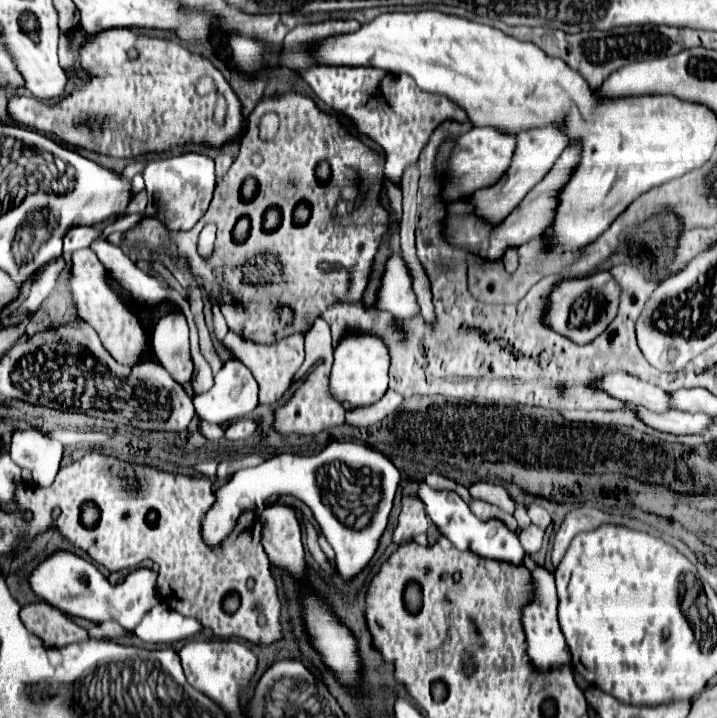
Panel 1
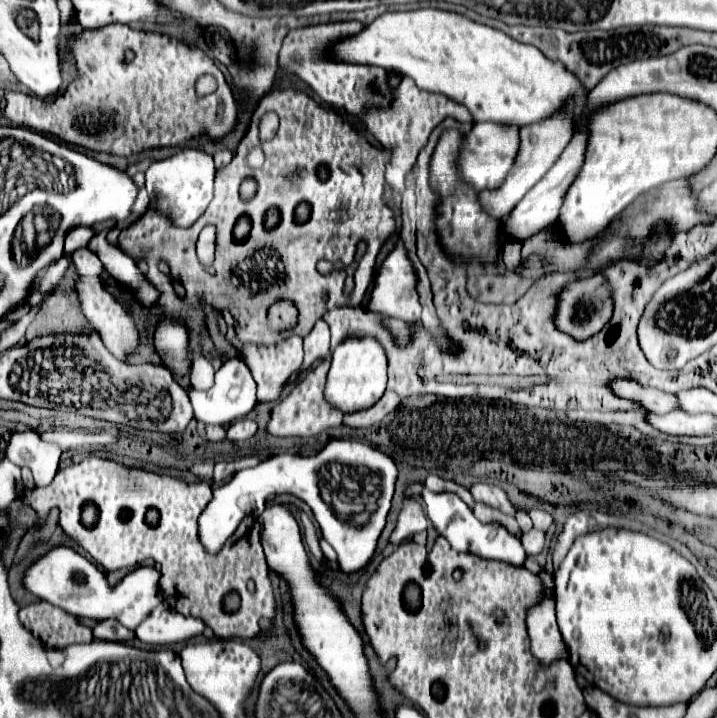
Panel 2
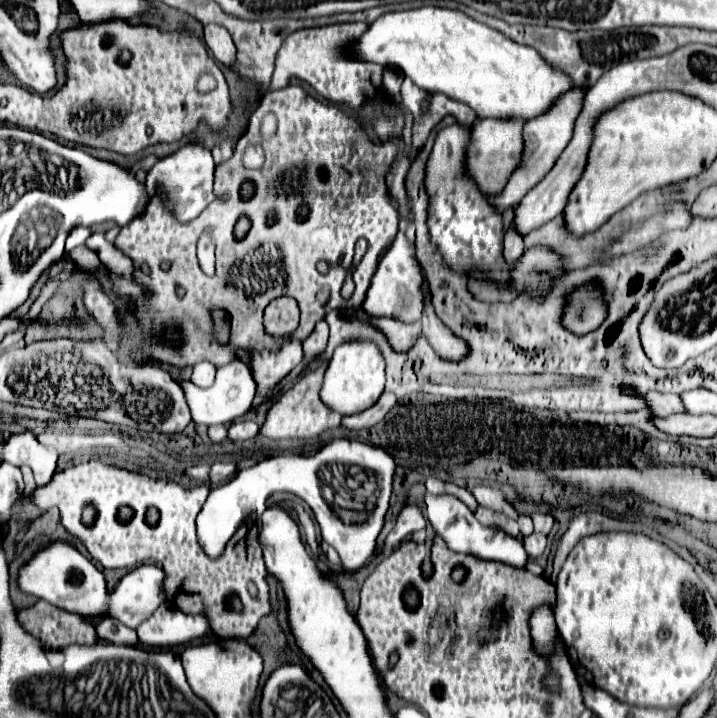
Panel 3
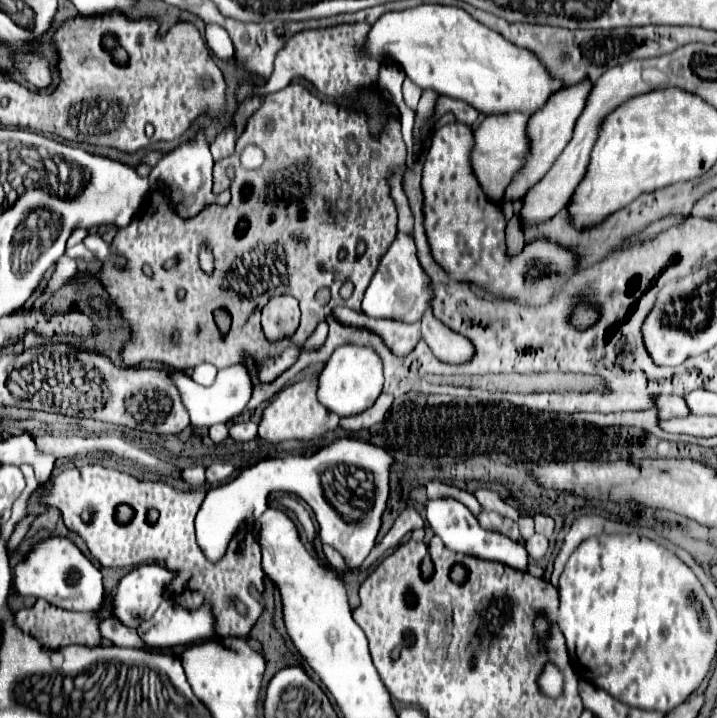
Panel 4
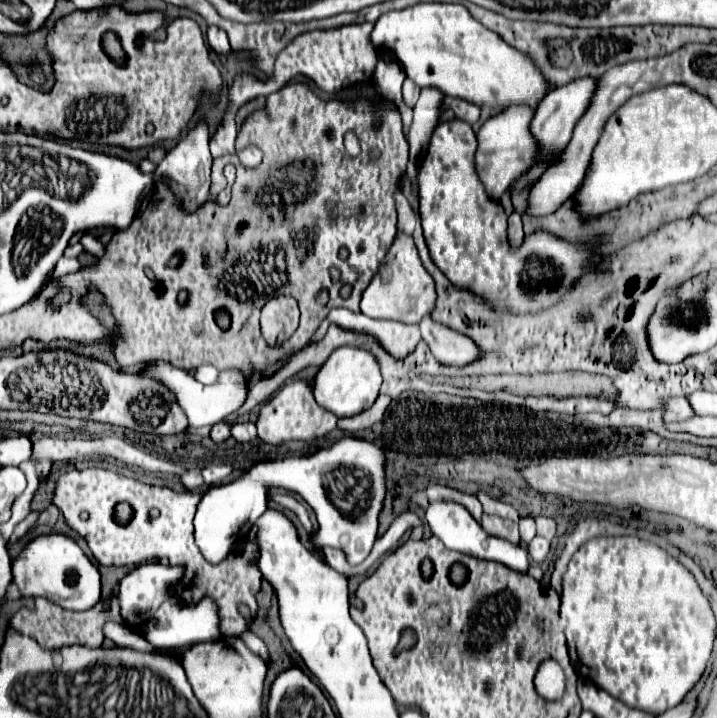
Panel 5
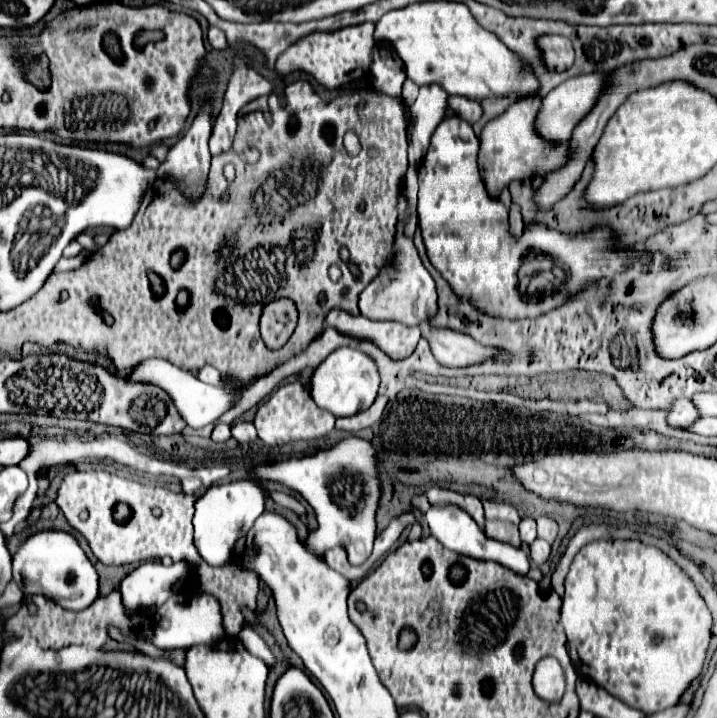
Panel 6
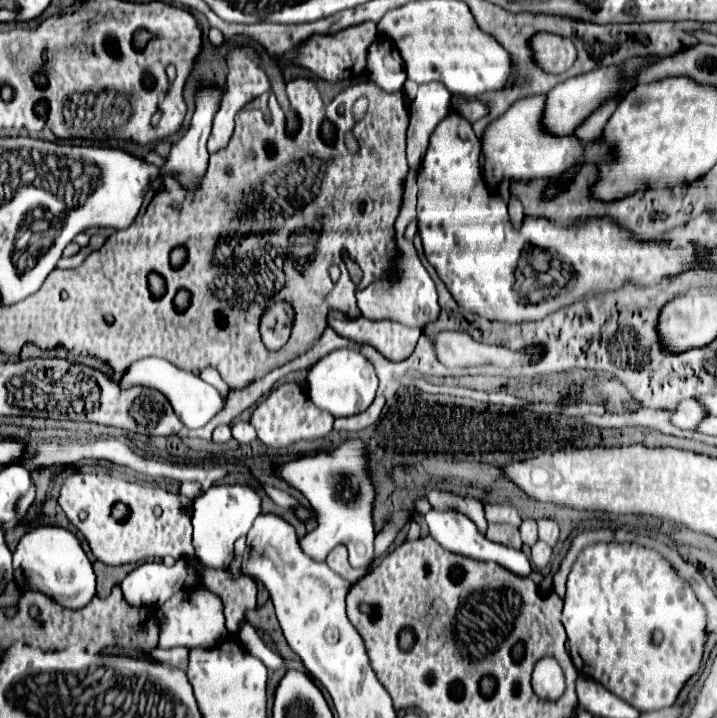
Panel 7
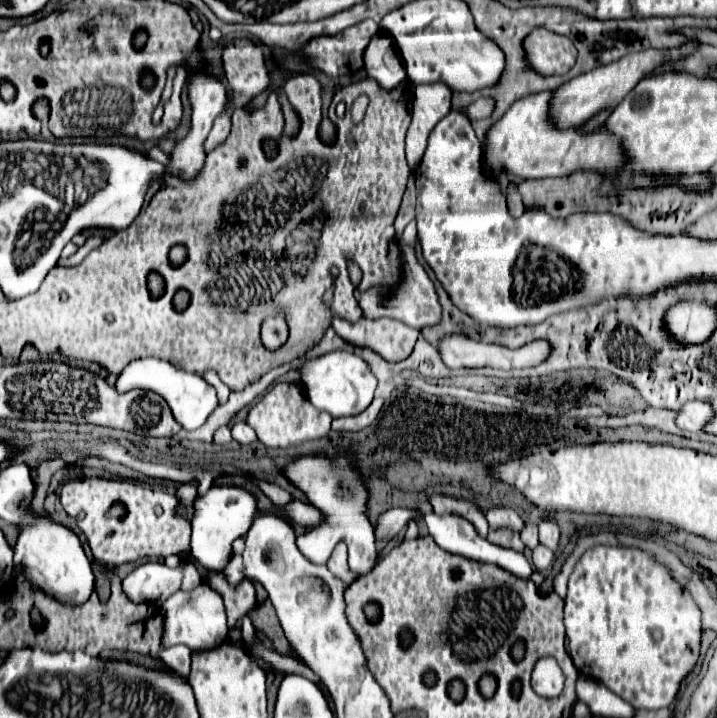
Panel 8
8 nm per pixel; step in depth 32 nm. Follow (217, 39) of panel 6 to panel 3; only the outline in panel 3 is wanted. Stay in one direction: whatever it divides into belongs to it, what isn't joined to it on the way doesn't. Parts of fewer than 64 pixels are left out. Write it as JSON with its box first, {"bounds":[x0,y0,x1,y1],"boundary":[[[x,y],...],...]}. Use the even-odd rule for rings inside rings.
{"bounds":[204,26,236,66],"boundary":[[[205,26],[204,41],[215,60],[226,66],[231,66],[236,61],[236,47],[224,27]]]}

